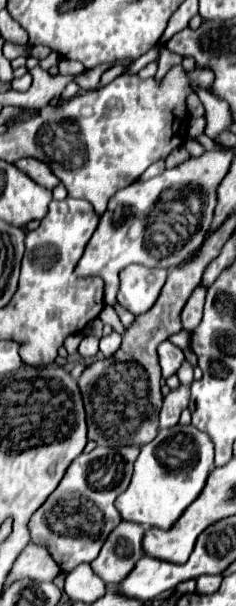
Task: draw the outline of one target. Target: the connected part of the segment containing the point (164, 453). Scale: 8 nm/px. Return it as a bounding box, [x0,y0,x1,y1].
[116,425,214,529]

